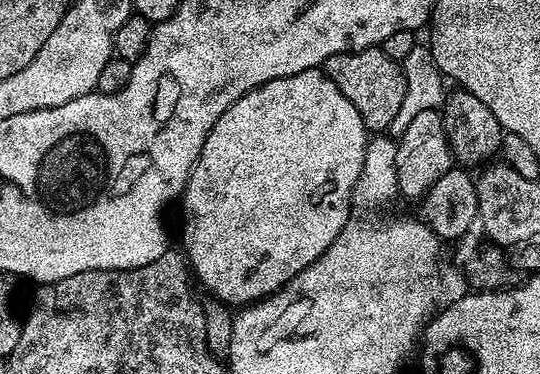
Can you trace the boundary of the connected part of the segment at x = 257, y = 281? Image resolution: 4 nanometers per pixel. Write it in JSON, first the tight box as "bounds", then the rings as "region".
{"bounds":[179,69,367,308],"region":[[[320,69],[276,78],[235,100],[235,104],[231,104],[231,108],[227,108],[227,112],[223,112],[223,116],[215,120],[215,128],[211,128],[203,144],[203,152],[189,174],[185,192],[179,199],[181,214],[185,217],[185,223],[181,226],[180,245],[196,281],[198,278],[213,293],[210,295],[216,301],[224,302],[230,308],[244,308],[277,293],[292,278],[299,276],[299,272],[303,272],[312,262],[319,260],[319,256],[323,256],[327,248],[331,248],[339,232],[349,223],[353,189],[363,168],[366,141],[367,131],[355,104],[351,104],[351,100],[347,100],[347,96],[343,96],[343,92],[339,92],[339,88],[335,88],[333,81]]]}

